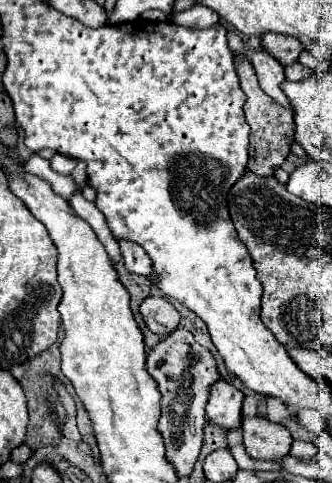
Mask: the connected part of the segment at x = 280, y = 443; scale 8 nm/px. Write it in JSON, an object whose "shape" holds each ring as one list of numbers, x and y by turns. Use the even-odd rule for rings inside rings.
{"shape":[[265,417,243,419,243,443,253,459,281,459,289,453,293,437,289,431]]}

